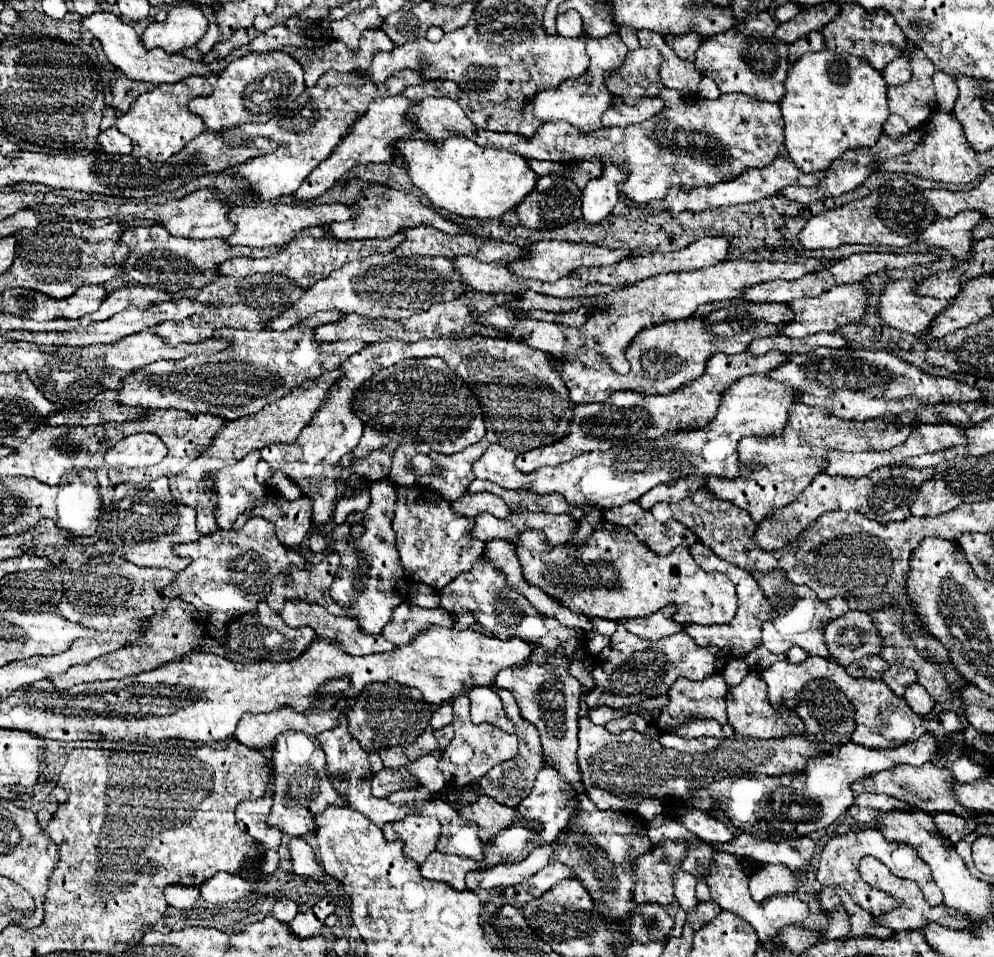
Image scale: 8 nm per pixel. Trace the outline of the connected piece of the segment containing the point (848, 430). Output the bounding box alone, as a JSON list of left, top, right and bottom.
[638,405,914,523]

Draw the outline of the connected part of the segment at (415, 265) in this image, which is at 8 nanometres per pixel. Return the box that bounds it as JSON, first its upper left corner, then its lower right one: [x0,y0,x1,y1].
[266,253,468,331]

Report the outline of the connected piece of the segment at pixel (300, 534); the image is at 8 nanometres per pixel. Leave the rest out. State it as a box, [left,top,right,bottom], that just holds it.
[248,493,312,549]

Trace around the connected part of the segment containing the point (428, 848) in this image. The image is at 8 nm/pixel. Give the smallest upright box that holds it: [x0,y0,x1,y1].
[382,817,440,865]

